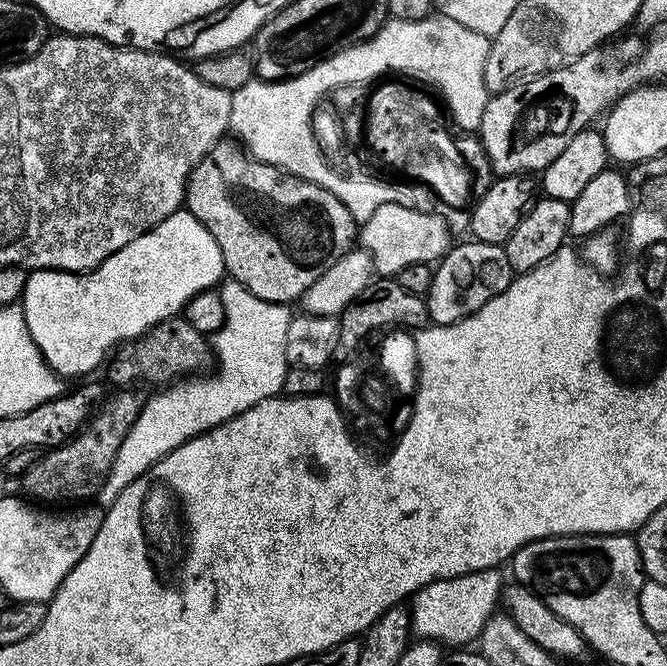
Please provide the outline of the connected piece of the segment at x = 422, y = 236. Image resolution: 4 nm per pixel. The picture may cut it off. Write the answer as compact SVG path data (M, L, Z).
M404 202L378 206L369 220L359 225L359 247L368 253L377 277L395 277L406 266L432 264L448 253L450 241L443 218L432 212L419 212L418 209L407 206Z

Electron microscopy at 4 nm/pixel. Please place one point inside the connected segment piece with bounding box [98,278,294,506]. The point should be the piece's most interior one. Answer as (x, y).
(251, 345)

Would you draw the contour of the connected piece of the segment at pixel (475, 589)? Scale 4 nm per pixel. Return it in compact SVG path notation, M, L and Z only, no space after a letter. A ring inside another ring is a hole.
M484 568L450 579L435 580L422 587L410 600L409 612L412 618L411 633L417 639L431 639L448 644L450 648L464 648L475 643L486 622L495 615L499 607L504 578L495 568Z

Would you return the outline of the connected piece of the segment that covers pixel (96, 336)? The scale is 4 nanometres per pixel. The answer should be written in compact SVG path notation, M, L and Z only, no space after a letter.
M181 210L134 238L134 242L126 242L122 250L110 254L97 268L87 272L60 272L56 268L29 271L22 307L30 338L40 347L44 361L57 377L84 376L103 362L108 348L123 346L156 324L179 317L197 294L215 289L225 276L222 250L214 234L210 234L192 212Z

